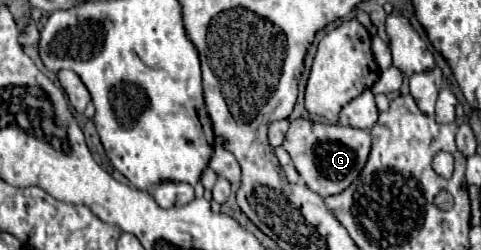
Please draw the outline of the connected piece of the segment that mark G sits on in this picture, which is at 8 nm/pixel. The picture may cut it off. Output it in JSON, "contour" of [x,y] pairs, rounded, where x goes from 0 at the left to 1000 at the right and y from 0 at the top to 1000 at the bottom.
{"contour":[[[615,476],[590,556],[590,596],[603,612],[611,668],[620,676],[632,732],[665,788],[699,780],[715,764],[753,684],[769,612],[769,532],[740,508],[669,500],[640,476]]]}

